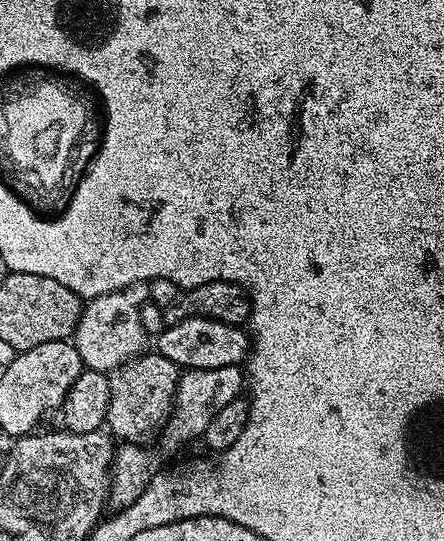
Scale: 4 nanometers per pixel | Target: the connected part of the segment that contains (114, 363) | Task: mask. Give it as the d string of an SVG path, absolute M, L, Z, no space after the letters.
M117 292L115 294L103 294L97 298L89 298L83 303L80 319L76 325L74 335L74 345L81 363L90 370L102 370L111 372L117 370L124 362L129 362L131 358L135 358L145 353L147 344L149 345L150 336L142 328L142 318L140 316L140 307L137 299L131 298L131 293Z

